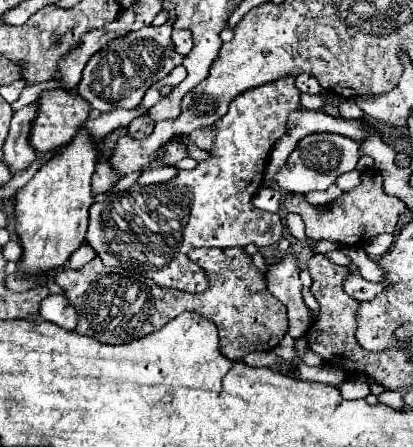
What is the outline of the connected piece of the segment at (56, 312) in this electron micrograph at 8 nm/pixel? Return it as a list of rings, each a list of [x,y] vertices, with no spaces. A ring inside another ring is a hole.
[[[50,294],[48,298],[44,298],[40,304],[40,318],[54,322],[66,330],[74,330],[78,324],[78,312],[64,294],[60,296]]]

